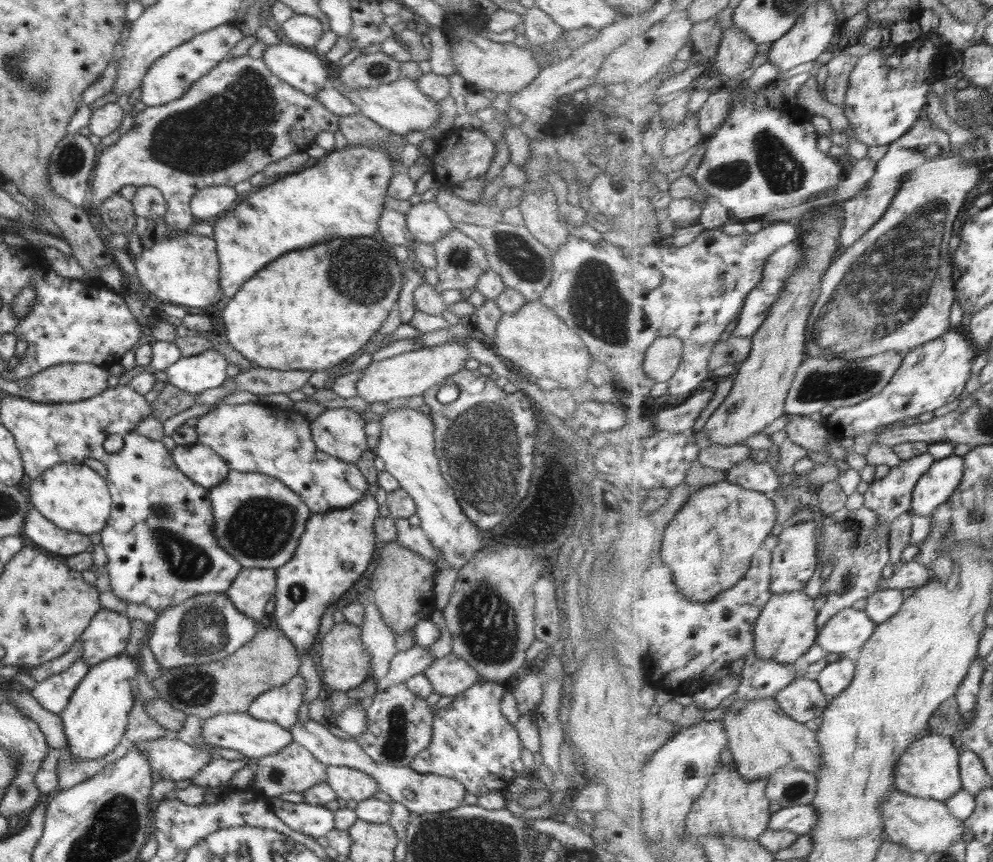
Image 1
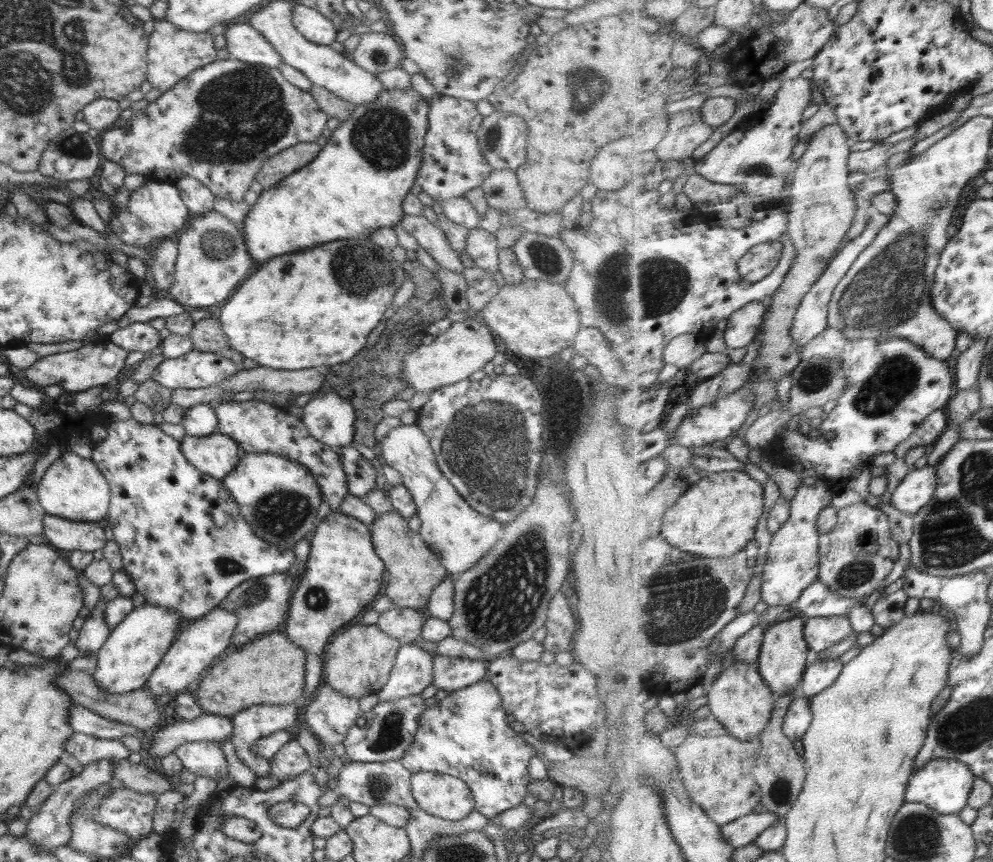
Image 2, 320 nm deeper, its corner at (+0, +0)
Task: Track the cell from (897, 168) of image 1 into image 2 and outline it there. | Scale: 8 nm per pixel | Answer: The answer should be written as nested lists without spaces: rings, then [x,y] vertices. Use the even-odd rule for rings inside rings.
[[[874,210],[865,231],[847,243],[841,252],[836,255],[834,262],[832,262],[830,268],[826,270],[826,274],[820,278],[820,282],[812,287],[808,296],[804,297],[803,303],[800,305],[798,314],[795,318],[795,323],[793,324],[791,330],[793,339],[797,342],[797,344],[800,346],[806,346],[816,337],[819,337],[830,326],[829,315],[831,302],[833,301],[833,295],[835,294],[837,286],[842,283],[842,280],[848,275],[848,272],[851,271],[853,265],[859,259],[859,256],[862,255],[863,252],[866,251],[877,238],[879,238],[880,232],[888,226],[889,222],[891,222],[891,216]]]

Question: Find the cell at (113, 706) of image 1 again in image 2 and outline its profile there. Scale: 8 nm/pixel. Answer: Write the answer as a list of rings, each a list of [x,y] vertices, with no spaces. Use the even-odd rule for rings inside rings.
[[[145,604],[134,608],[108,636],[106,643],[96,653],[97,665],[92,680],[94,684],[110,694],[126,694],[145,688],[146,682],[156,666],[166,655],[172,641],[185,620],[172,610],[160,605]]]

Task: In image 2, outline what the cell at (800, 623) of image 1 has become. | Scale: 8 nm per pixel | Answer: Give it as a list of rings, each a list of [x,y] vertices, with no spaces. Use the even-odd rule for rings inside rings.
[[[794,613],[782,623],[770,625],[766,628],[766,637],[761,658],[758,660],[758,668],[778,697],[796,691],[798,685],[803,683],[804,676],[809,668],[808,658],[813,653],[806,638],[807,624],[808,617],[804,613]]]

